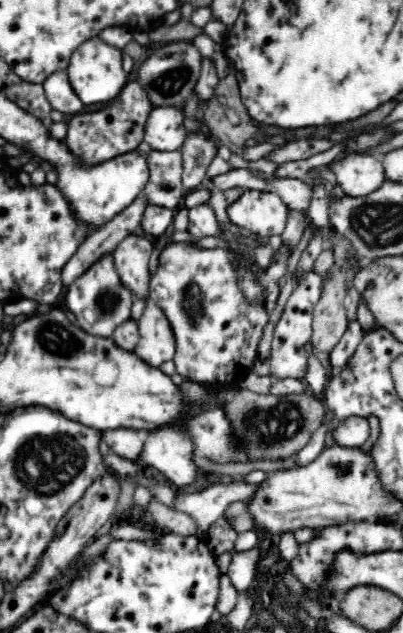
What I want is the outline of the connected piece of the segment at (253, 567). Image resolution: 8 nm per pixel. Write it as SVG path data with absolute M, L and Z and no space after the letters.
M258 539L258 543L256 543L252 549L240 552L234 551L227 569L227 574L239 592L247 591L255 584L257 565L261 560L262 547L265 544L266 543L262 543L262 541Z

